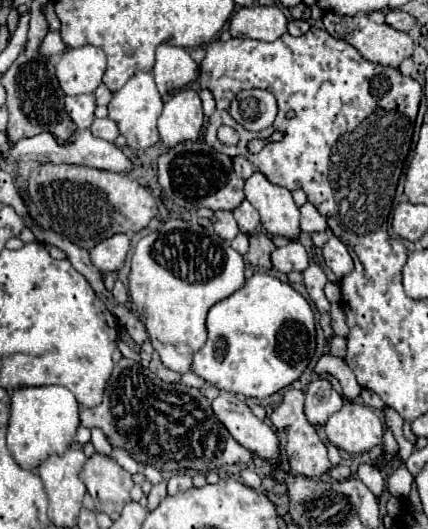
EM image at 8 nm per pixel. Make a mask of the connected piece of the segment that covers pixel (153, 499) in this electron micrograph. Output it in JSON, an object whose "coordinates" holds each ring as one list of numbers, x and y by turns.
{"coordinates":[[162,480,160,484,156,484,152,488,152,492,148,494,148,506,146,506,146,510,152,512,164,498,166,498,166,480]]}

